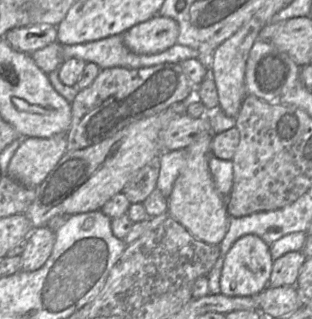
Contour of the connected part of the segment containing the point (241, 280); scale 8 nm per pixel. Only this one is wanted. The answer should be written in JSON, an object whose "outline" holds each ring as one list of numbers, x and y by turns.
{"outline":[[254,234,240,237,224,259,221,293,231,297,255,297,268,287,272,264,270,246,260,237]]}

